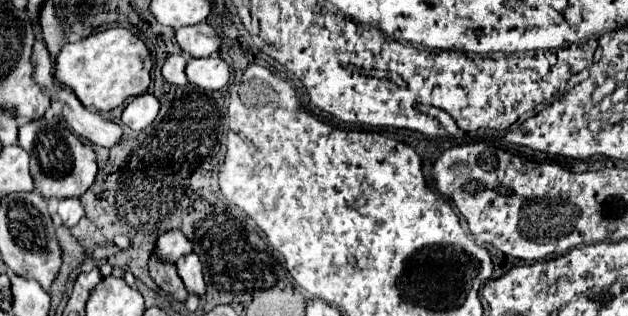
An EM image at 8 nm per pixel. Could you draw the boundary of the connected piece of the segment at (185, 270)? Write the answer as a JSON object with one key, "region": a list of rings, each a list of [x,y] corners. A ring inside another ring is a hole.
{"region":[[[189,254],[185,258],[177,260],[177,272],[187,288],[189,294],[195,294],[199,298],[205,298],[205,280],[203,280],[203,272],[201,272],[201,262],[197,258],[197,254]]]}

